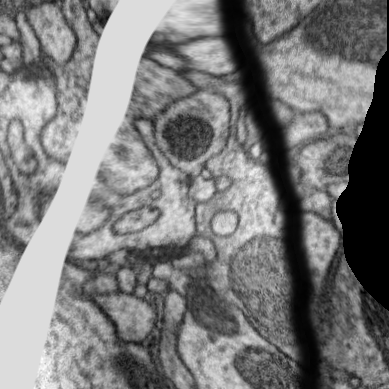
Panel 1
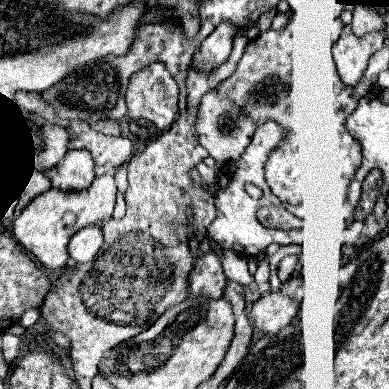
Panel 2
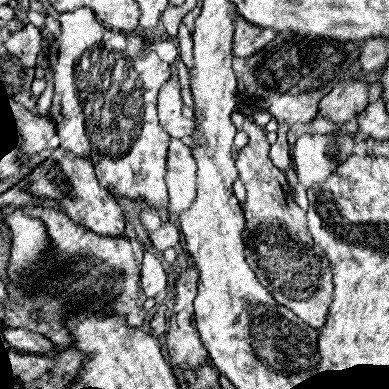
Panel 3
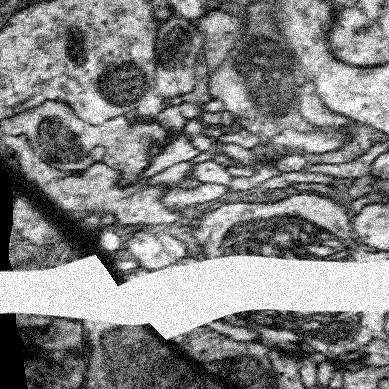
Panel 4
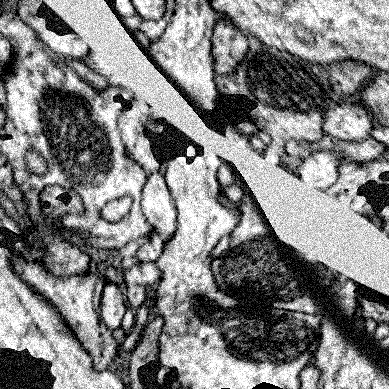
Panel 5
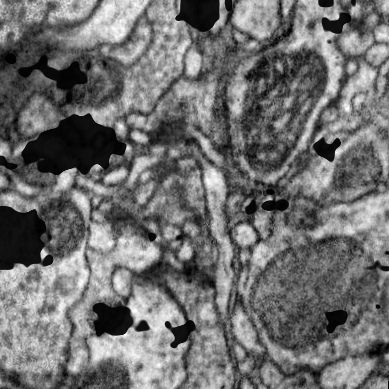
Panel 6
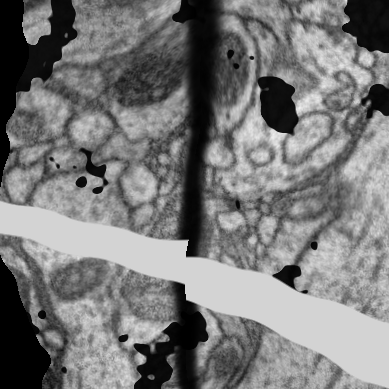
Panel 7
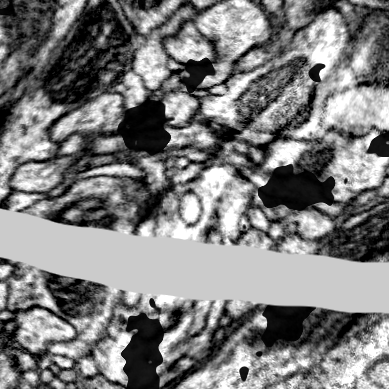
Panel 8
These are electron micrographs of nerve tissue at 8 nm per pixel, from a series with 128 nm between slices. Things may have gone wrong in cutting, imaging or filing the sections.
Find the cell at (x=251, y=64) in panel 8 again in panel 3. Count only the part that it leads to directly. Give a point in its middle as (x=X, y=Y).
(x=314, y=157)

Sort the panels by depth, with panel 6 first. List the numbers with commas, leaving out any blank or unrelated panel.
6, 4, 3, 5, 7, 1, 2, 8

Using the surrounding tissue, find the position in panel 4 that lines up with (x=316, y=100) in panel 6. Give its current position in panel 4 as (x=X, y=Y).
(x=317, y=340)

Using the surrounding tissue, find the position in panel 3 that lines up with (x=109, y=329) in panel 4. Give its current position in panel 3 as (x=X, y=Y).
(x=125, y=311)

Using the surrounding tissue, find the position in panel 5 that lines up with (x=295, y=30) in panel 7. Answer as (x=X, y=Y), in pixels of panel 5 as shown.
(x=63, y=91)

